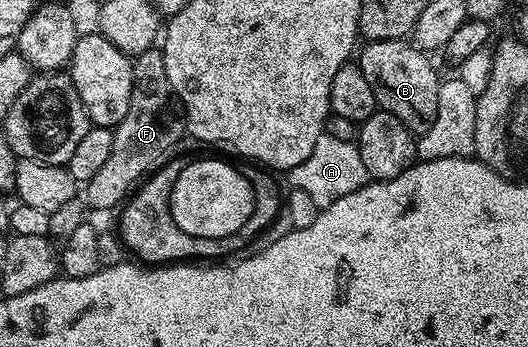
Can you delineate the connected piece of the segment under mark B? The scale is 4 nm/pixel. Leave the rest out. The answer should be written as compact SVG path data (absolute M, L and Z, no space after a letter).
M405 39L396 41L371 41L364 46L359 64L367 83L375 91L378 106L384 112L395 115L409 132L420 135L435 123L435 111L439 107L439 87L442 78L437 77L426 54Z

